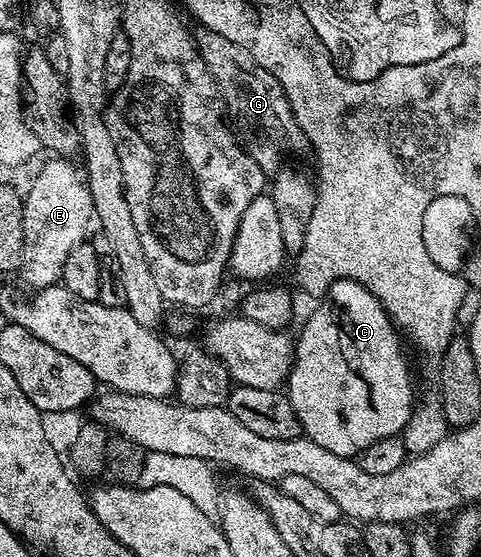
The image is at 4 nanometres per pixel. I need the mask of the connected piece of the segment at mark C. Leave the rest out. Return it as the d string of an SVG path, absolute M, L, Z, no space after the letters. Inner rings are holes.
M337 279L325 293L326 300L320 301L320 306L312 312L307 318L307 323L303 326L299 338L294 343L294 362L291 370L288 372L285 381L285 393L289 404L293 404L293 412L297 412L297 420L301 424L303 434L311 441L315 441L329 452L336 453L337 456L343 457L343 450L347 450L347 458L354 459L362 455L374 442L382 438L394 438L405 428L407 421L410 420L411 411L417 405L415 399L415 386L411 383L411 370L407 367L407 358L403 355L404 339L400 331L392 322L390 315L387 314L386 308L379 302L377 296L369 291L361 283L354 282L352 279Z

